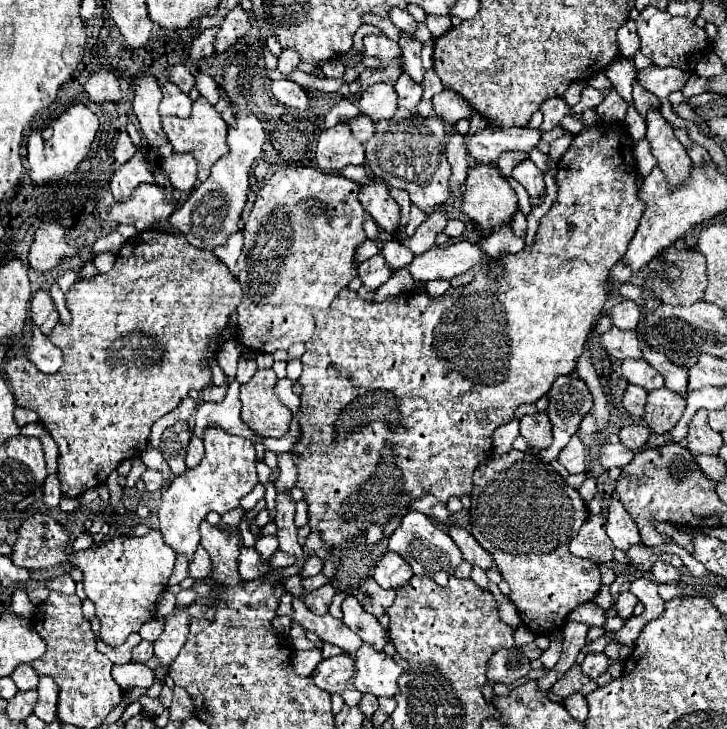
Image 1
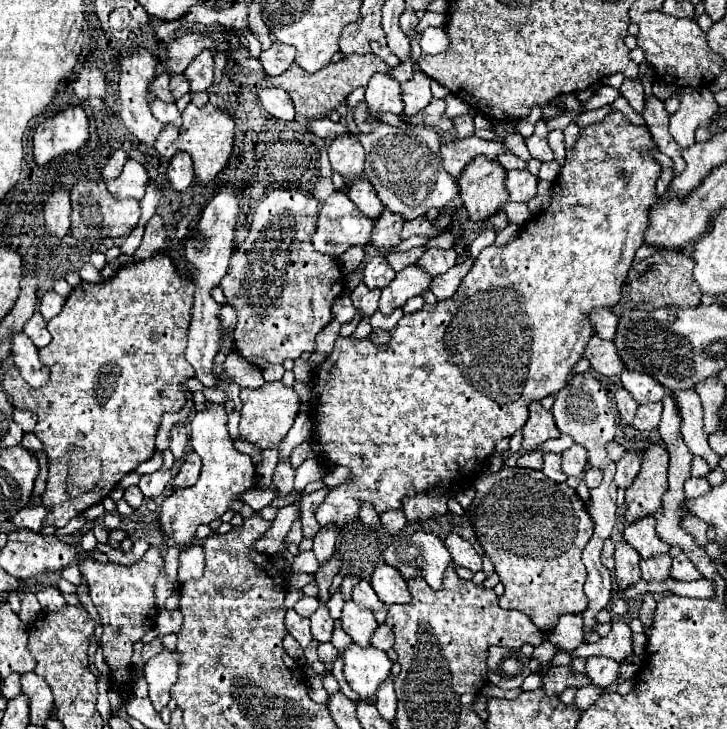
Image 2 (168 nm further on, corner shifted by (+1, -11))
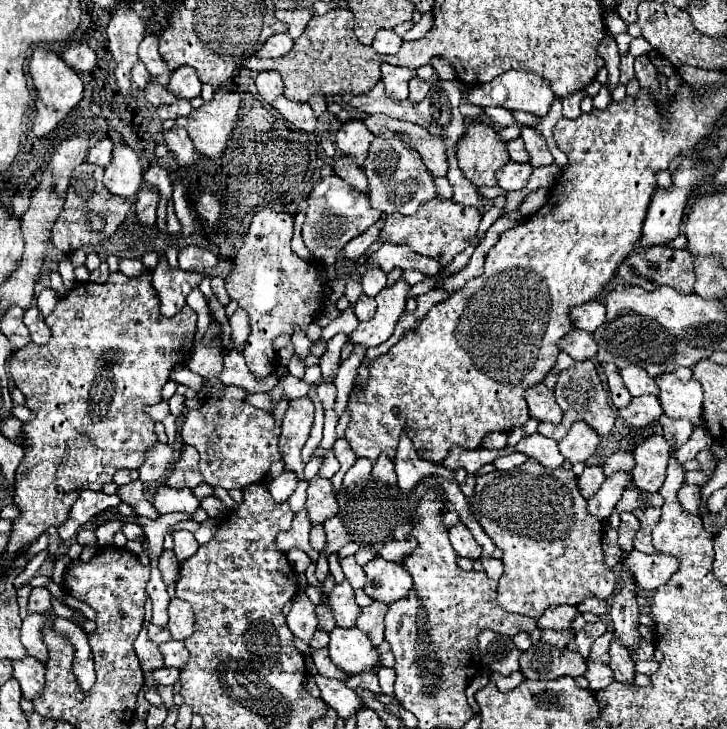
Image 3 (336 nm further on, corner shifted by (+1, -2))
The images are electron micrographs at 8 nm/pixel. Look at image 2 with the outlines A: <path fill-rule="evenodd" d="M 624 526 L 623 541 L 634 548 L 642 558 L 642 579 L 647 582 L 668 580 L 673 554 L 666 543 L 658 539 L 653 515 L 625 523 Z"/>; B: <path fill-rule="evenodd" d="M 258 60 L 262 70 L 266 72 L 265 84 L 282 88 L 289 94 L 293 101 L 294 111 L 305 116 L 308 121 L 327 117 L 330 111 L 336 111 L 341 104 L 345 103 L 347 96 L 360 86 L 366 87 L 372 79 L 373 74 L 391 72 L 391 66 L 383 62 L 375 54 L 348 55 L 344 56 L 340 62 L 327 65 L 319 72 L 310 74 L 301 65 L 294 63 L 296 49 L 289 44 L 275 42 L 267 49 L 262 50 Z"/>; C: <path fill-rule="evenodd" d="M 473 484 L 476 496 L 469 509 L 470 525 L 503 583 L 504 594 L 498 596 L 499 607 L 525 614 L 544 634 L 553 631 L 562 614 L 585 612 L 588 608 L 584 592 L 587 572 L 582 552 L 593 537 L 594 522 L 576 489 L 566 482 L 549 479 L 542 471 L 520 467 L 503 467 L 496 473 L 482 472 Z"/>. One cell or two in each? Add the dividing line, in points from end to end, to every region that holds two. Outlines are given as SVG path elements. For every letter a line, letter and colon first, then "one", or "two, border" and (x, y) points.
A: two, border (670, 553), (662, 552), (642, 559)
B: two, border (294, 63), (278, 74), (266, 75)
C: one

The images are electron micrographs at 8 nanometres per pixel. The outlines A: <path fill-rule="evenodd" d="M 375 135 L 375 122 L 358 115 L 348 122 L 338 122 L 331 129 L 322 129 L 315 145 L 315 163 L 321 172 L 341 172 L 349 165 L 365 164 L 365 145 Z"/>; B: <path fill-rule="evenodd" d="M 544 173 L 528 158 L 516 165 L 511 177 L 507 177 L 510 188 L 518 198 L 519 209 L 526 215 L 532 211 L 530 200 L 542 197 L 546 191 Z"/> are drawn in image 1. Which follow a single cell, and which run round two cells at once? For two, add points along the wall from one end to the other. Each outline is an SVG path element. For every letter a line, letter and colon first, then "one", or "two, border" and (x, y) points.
A: two, border (348, 122), (351, 134), (364, 146)
B: two, border (511, 175), (527, 192), (530, 199)

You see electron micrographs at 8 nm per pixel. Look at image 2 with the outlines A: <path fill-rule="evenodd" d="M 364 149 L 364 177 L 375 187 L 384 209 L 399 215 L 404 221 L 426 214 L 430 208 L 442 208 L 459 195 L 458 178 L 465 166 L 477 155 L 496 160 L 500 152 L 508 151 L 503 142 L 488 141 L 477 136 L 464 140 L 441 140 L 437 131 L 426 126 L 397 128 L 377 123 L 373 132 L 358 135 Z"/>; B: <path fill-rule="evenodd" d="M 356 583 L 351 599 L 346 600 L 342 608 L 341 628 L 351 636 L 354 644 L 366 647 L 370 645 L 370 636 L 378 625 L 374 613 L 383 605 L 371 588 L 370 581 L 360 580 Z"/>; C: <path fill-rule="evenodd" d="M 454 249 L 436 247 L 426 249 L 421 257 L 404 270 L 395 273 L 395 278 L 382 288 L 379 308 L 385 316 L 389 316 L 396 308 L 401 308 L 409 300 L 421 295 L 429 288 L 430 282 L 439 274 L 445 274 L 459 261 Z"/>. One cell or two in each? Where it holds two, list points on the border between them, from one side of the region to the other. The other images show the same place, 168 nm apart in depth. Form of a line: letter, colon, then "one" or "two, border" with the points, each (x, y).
A: two, border (441, 140), (439, 142), (439, 152), (442, 168), (456, 180)
B: two, border (350, 599), (358, 605), (368, 607), (374, 612)
C: two, border (414, 264), (424, 271), (434, 278)

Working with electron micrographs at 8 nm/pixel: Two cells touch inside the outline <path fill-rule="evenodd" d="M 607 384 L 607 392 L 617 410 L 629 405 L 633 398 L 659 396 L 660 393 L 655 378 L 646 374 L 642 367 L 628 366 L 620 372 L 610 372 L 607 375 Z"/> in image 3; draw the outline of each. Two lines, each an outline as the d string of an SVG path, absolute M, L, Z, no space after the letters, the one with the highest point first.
M624 367L624 369L620 370L620 374L629 394L633 398L644 395L659 396L660 390L655 378L646 374L645 370L642 370L642 367Z
M620 372L608 373L607 384L607 392L610 394L610 399L613 405L617 407L617 410L629 405L629 402L633 400L633 397L627 390L627 386L623 382L623 378L621 378Z

